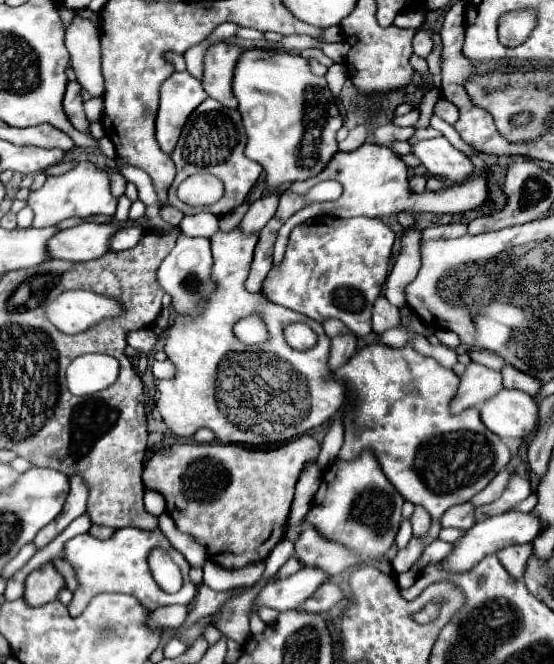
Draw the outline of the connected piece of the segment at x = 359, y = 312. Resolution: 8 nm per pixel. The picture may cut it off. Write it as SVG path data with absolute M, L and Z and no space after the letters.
M314 218L296 226L286 244L286 256L280 266L272 268L264 280L262 292L270 302L288 310L300 312L316 322L336 318L344 322L354 334L366 336L372 332L372 306L380 296L388 276L388 258L394 246L394 232L380 218Z

